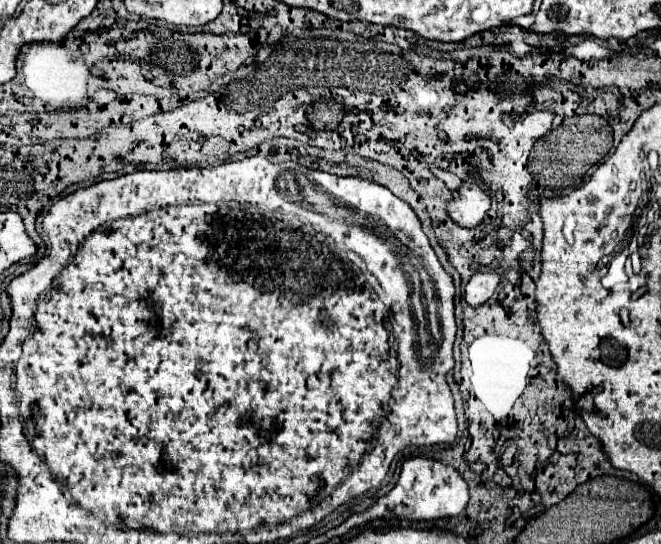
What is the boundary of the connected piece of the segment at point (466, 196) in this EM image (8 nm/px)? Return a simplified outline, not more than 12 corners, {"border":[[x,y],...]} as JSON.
{"border":[[476,180],[460,186],[448,204],[450,218],[464,228],[482,222],[490,198]]}

